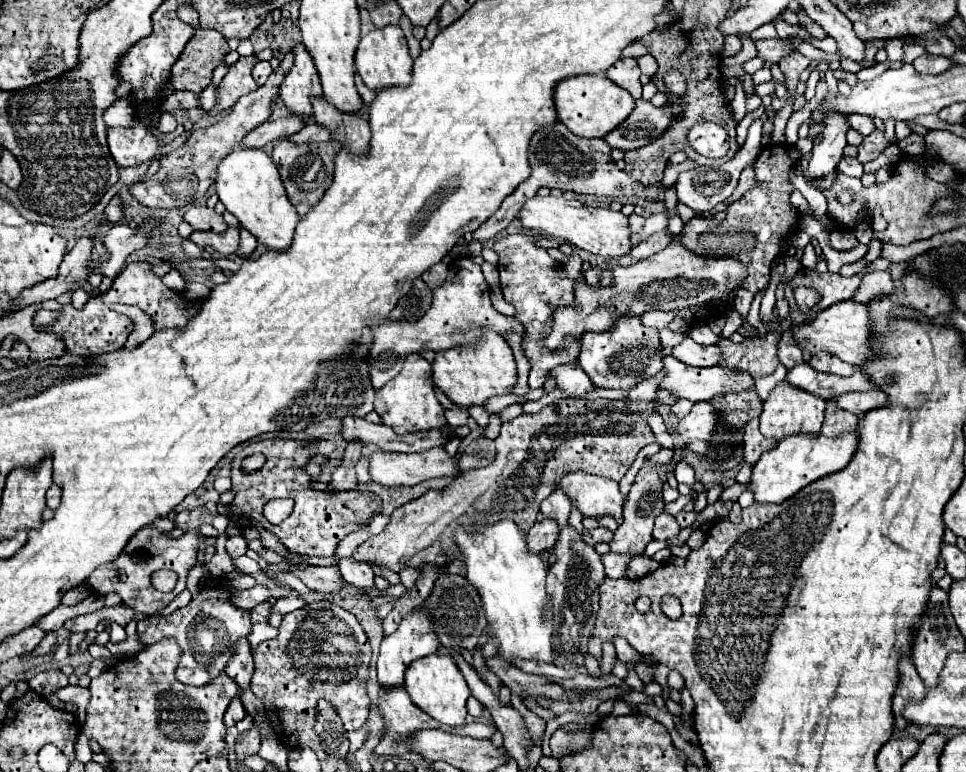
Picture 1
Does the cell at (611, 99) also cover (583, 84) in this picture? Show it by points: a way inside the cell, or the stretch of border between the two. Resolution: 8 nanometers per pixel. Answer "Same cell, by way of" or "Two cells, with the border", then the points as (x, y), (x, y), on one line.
Same cell, by way of (596, 96)

